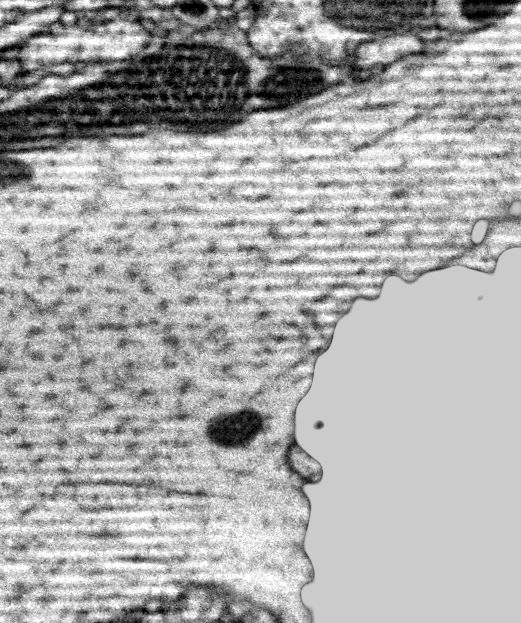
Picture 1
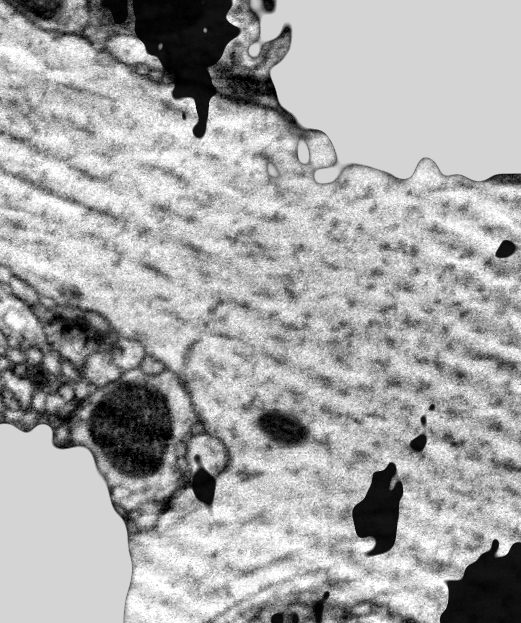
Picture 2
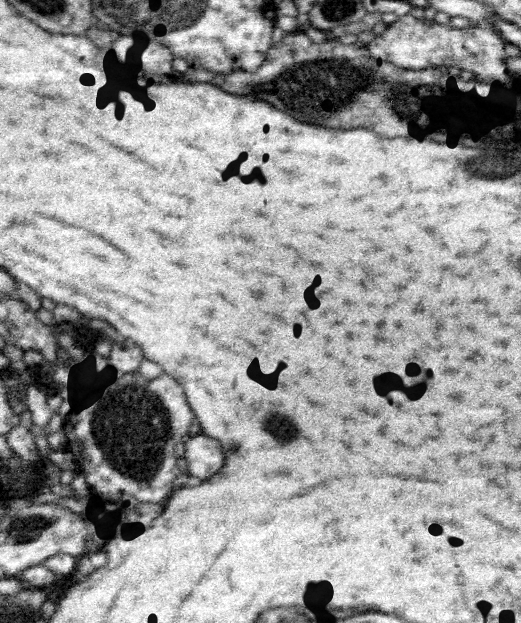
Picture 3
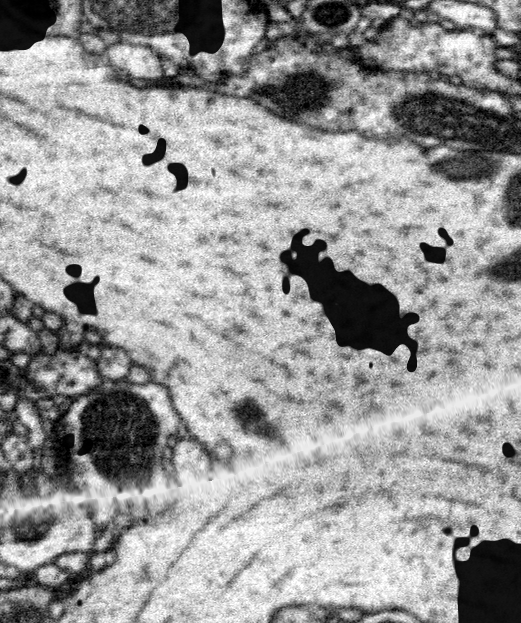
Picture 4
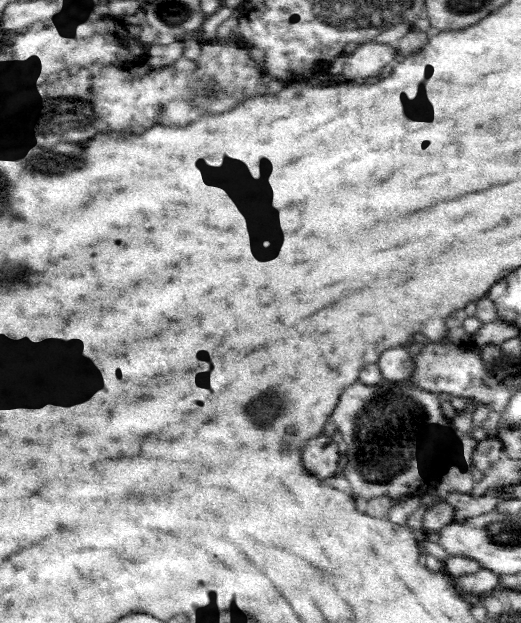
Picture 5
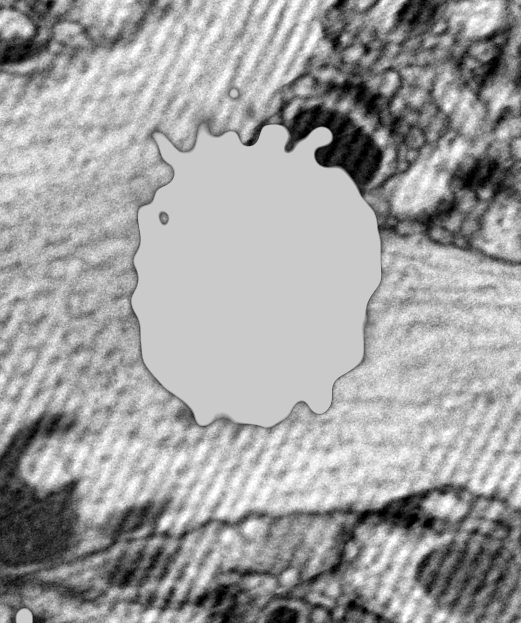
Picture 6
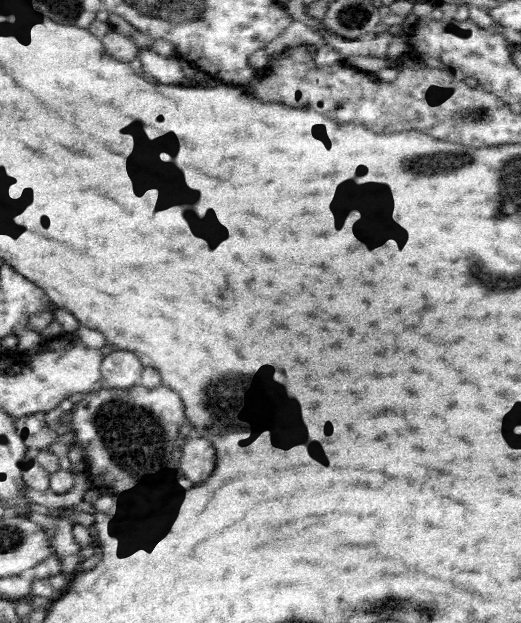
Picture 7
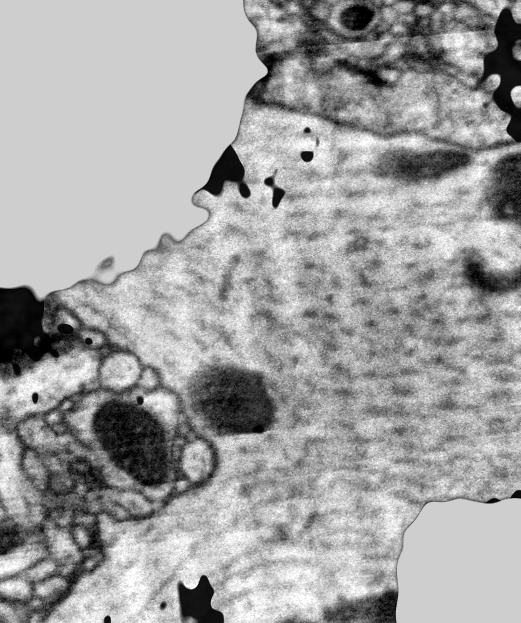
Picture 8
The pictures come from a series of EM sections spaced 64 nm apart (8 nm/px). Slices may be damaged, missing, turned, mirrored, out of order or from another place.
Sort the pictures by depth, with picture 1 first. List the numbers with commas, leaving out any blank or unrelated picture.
1, 2, 3, 4, 5, 6, 7, 8

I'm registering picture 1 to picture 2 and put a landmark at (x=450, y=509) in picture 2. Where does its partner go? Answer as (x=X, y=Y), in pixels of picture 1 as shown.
(x=70, y=509)

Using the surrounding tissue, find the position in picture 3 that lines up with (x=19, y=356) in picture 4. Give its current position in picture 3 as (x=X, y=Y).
(x=31, y=353)

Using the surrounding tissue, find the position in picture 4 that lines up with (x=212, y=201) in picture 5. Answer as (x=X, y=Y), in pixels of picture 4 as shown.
(x=296, y=204)

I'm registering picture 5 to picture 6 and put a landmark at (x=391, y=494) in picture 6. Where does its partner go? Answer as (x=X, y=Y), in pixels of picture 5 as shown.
(x=317, y=94)

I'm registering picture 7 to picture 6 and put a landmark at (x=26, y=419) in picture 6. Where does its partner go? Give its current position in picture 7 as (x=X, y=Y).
(x=518, y=294)

